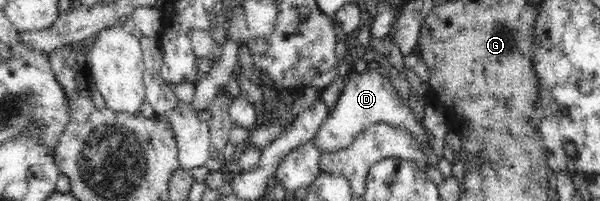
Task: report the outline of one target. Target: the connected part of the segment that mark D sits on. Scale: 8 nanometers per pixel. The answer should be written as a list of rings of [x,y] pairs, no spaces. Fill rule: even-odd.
[[[379,65],[377,71],[371,71],[368,66],[363,73],[351,68],[345,79],[345,86],[336,104],[329,108],[329,112],[318,128],[316,136],[312,138],[318,145],[320,152],[340,150],[348,146],[361,130],[376,123],[386,123],[397,130],[403,131],[404,135],[409,135],[416,139],[419,146],[430,148],[430,132],[424,123],[412,112],[408,105],[408,100],[404,99],[396,88],[390,83],[388,76]]]

